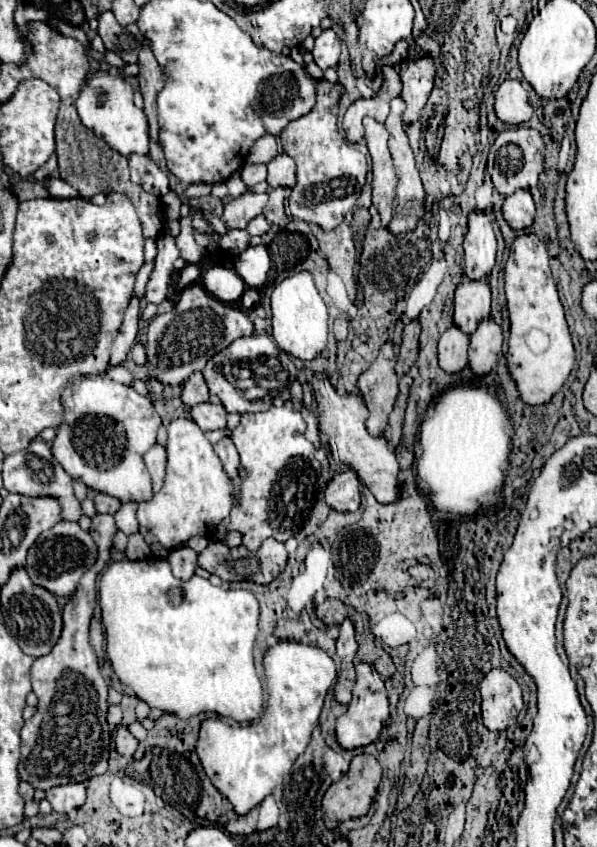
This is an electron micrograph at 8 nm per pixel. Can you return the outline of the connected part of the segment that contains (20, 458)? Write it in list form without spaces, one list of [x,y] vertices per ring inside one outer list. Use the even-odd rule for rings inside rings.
[[[34,439],[26,449],[12,453],[4,459],[4,469],[2,469],[2,477],[4,477],[4,487],[10,493],[20,493],[20,495],[52,495],[56,499],[60,499],[62,505],[62,517],[66,521],[78,521],[82,515],[80,503],[74,497],[72,491],[72,479],[66,475],[66,471],[60,467],[60,463],[52,457],[50,445],[42,439]]]

